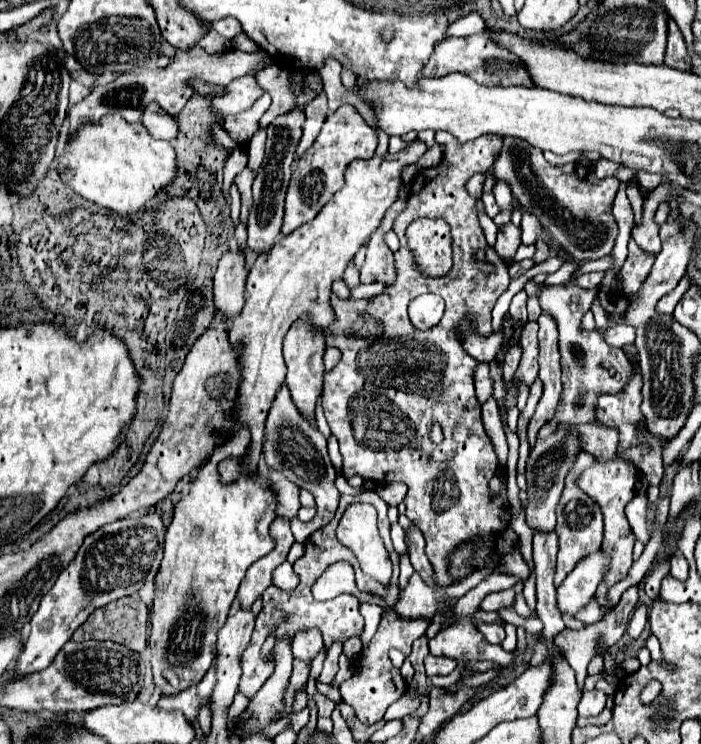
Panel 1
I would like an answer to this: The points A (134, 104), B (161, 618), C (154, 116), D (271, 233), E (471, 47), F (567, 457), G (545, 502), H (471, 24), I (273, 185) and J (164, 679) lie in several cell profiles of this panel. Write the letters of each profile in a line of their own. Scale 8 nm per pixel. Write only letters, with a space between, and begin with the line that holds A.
A
B J
C
D I
E
F G
H

